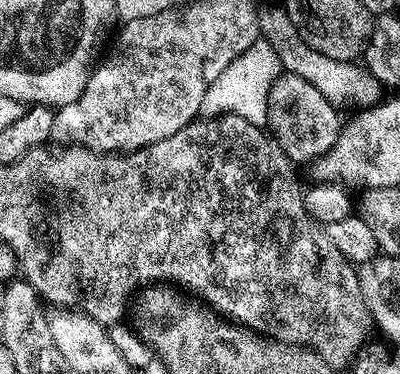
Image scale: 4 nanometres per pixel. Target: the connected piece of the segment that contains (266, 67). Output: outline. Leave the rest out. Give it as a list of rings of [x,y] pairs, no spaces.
[[[263,40],[254,42],[248,49],[233,58],[228,68],[220,72],[220,76],[216,76],[208,92],[204,92],[204,100],[198,109],[199,115],[202,118],[217,118],[219,114],[235,114],[244,116],[244,120],[252,124],[265,127],[268,92],[279,73],[279,60],[272,44]]]

